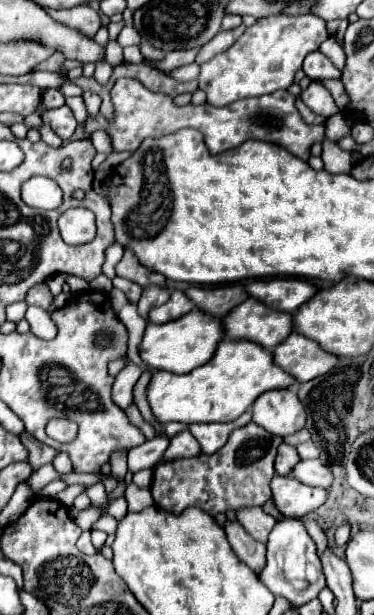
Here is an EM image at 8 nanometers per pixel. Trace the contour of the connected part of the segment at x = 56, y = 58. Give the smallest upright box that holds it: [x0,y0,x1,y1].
[34,53,67,78]

